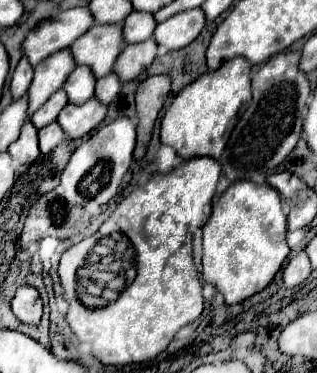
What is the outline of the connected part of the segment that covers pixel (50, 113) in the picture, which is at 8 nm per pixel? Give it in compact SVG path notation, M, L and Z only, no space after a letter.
M57 90L33 116L31 116L31 122L37 130L41 130L43 126L51 124L57 120L59 112L63 110L63 106L67 104L67 94L63 90Z

